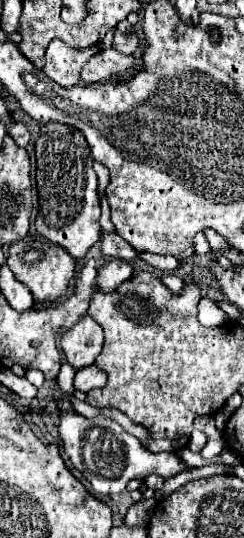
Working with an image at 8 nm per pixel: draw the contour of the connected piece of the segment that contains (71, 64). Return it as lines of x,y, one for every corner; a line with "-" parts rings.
52,40
46,50
46,66
42,72
62,88
72,88
80,82
80,70
84,68
84,62
88,62
88,58
92,58
96,52
96,46
80,52
66,46
62,40

